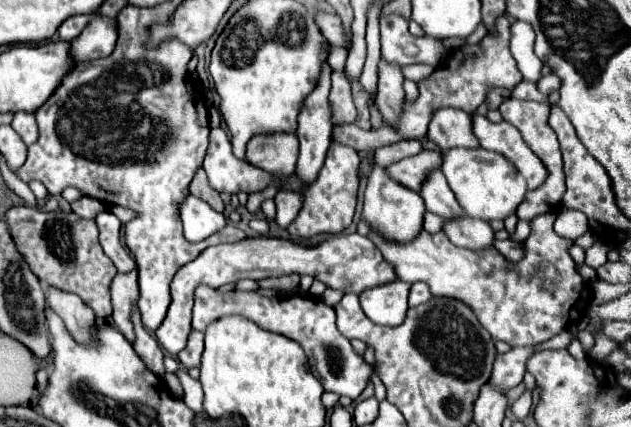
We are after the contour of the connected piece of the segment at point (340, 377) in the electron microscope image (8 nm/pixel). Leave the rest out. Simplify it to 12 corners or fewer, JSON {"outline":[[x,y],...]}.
{"outline":[[202,289],[192,325],[244,315],[302,345],[324,391],[356,399],[372,367],[320,297]]}

